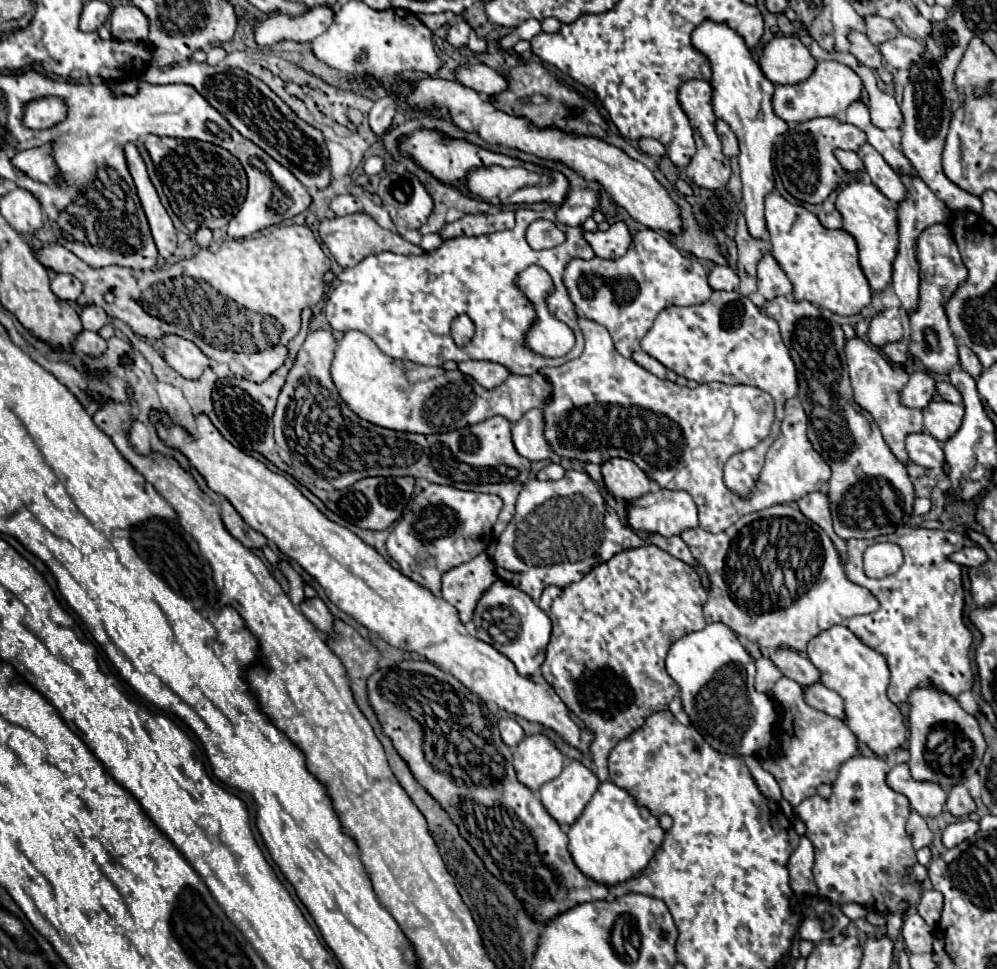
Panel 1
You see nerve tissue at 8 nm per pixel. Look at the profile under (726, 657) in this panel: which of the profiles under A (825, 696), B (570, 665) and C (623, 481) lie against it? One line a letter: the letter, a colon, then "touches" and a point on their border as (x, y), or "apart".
A: apart
B: touches (667, 654)
C: apart

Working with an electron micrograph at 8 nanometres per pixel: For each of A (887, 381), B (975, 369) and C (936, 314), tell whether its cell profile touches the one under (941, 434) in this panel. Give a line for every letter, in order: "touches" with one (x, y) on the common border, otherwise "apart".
A: touches (922, 421)
B: apart
C: apart

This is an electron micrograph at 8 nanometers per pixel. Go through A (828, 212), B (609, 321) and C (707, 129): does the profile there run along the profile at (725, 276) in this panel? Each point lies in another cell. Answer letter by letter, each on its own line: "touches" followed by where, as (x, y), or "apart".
A: apart
B: touches (708, 282)
C: apart

